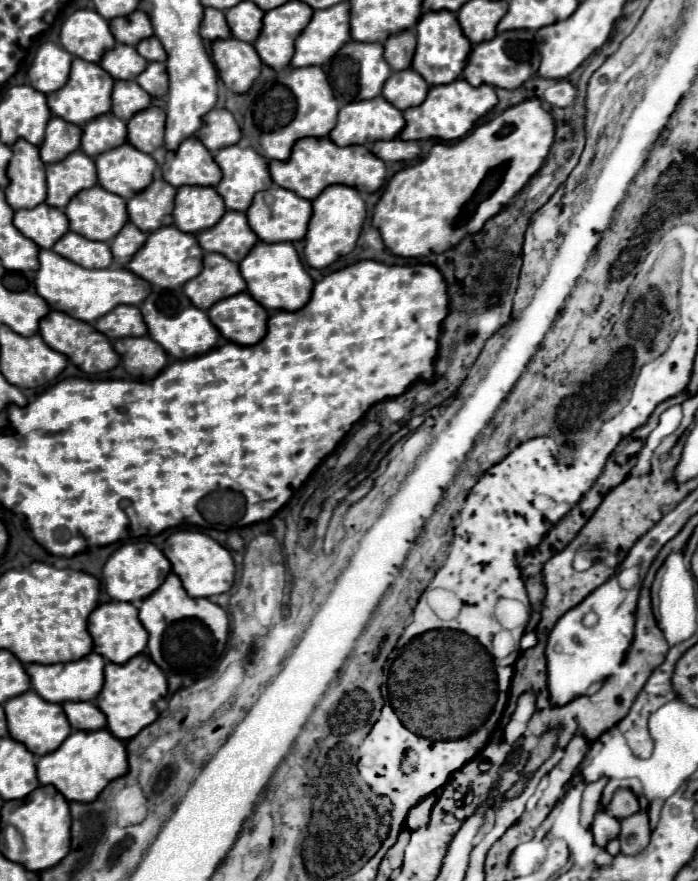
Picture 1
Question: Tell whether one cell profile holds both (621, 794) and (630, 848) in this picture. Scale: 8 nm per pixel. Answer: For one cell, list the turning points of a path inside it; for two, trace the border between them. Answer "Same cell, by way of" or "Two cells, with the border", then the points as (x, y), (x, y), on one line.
Two cells, with the border (620, 821), (623, 818), (626, 818), (627, 816), (631, 816), (631, 814), (635, 814), (635, 812), (638, 812), (641, 806)

